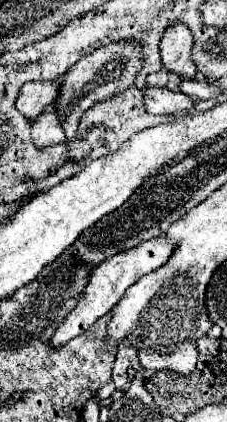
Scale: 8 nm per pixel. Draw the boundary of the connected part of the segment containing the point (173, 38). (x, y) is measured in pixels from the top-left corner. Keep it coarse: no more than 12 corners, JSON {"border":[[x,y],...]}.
{"border":[[175,23],[161,39],[165,69],[195,79],[191,31]]}

